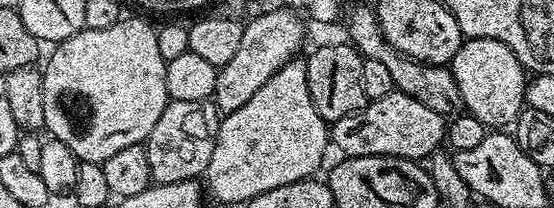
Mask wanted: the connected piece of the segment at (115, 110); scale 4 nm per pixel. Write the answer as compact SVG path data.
M124 16L117 23L113 23L113 27L105 27L105 31L93 31L92 29L84 29L82 33L73 35L69 39L58 42L54 46L55 49L51 53L51 58L47 61L47 66L42 66L43 74L43 94L45 95L45 129L54 140L65 143L65 147L69 147L69 151L73 151L73 155L80 161L97 161L102 162L109 159L109 155L117 155L117 151L122 151L124 147L133 147L134 145L142 145L146 142L149 131L153 131L153 123L157 123L157 119L161 119L161 111L165 111L167 102L167 88L165 87L165 71L167 70L167 62L161 59L161 50L157 47L157 35L155 34L156 26L150 25L147 21L142 21L139 17Z

